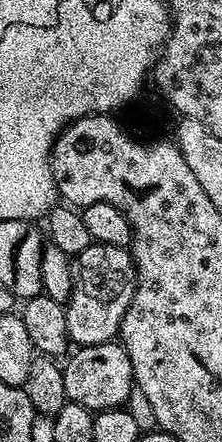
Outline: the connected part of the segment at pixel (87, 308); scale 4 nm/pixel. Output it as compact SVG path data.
M93 243L72 258L71 278L73 291L65 308L72 342L82 347L114 340L122 330L124 315L138 285L130 250Z

